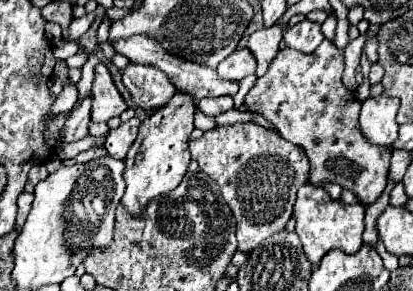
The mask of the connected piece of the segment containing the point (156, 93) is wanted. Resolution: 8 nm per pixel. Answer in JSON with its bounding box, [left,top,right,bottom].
[121,64,177,110]

